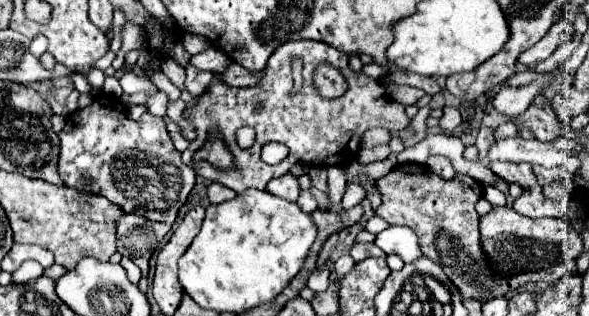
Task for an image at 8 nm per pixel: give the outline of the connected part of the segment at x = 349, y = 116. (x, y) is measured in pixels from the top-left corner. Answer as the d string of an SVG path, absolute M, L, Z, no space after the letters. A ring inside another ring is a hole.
M302 39L302 41L282 43L270 55L268 67L264 69L264 77L256 85L234 89L234 87L228 87L228 85L220 83L218 79L214 79L212 85L208 87L208 91L204 95L200 95L198 103L192 109L190 107L186 109L184 115L194 123L198 137L182 153L182 163L190 165L196 171L196 175L200 175L208 181L214 181L214 183L222 183L236 193L242 193L250 187L264 189L270 179L286 175L294 163L328 165L330 159L336 157L336 165L344 165L356 157L356 151L360 149L360 141L362 141L362 135L366 129L384 127L384 129L392 129L392 131L402 131L410 125L410 119L406 117L404 107L400 107L400 103L394 103L388 97L388 83L418 87L418 89L426 91L428 95L436 95L440 91L440 85L436 83L434 77L412 75L410 71L392 71L392 73L388 73L386 79L372 79L372 77L364 75L362 71L352 71L348 67L348 55L336 51L334 47L330 47L328 43L322 43L322 41L304 41ZM290 55L300 55L304 59L304 69L302 69L304 85L296 95L288 95L294 85L290 63L288 63ZM318 63L346 67L348 91L342 97L324 99L316 93L316 89L312 85L312 73ZM244 125L250 125L256 129L256 141L250 149L238 149L236 139L234 139L236 129L240 129ZM212 131L222 135L228 151L234 157L234 167L228 171L218 169L208 161L194 161L194 153L200 147L204 147L204 143L208 141ZM270 141L278 141L278 143L284 143L286 147L290 147L290 155L278 165L266 165L260 159L262 145L266 145Z

